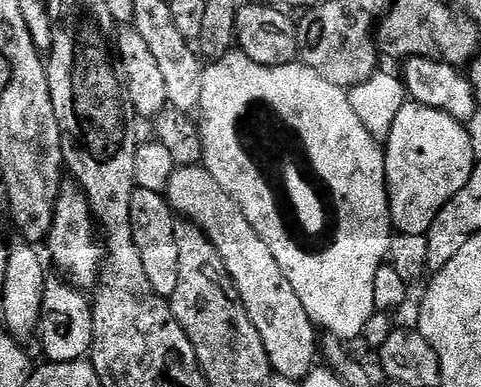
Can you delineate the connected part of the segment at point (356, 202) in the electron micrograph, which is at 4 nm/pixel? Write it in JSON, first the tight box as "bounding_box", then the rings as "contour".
{"bounding_box":[198,50,396,338],"contour":[[[233,50],[205,67],[198,108],[200,113],[202,112],[202,120],[200,118],[199,123],[199,135],[203,146],[202,166],[238,203],[238,209],[242,211],[244,218],[248,218],[252,230],[256,230],[260,238],[264,238],[264,246],[272,250],[272,258],[280,262],[284,278],[292,282],[292,290],[296,290],[300,302],[304,302],[304,310],[308,310],[312,318],[322,316],[321,327],[326,327],[327,333],[339,338],[361,337],[366,331],[368,318],[372,318],[376,311],[373,283],[376,272],[387,263],[390,241],[394,239],[396,229],[390,218],[390,194],[386,191],[386,153],[380,141],[366,129],[356,110],[352,110],[349,91],[328,82],[328,78],[320,78],[320,74],[316,74],[316,70],[312,70],[307,64],[295,62],[284,66],[266,66],[252,60],[241,50]]]}

